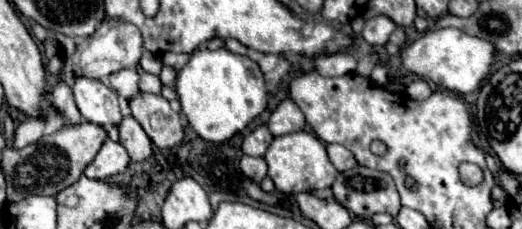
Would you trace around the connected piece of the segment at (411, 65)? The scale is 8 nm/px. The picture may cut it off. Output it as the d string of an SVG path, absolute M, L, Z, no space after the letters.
M430 29L416 41L406 43L400 51L402 65L410 73L414 73L418 77L426 77L426 79L434 81L436 85L456 91L460 95L466 95L466 93L472 93L478 89L480 81L490 71L492 57L494 57L492 43L478 39L478 37L470 37L460 29Z

